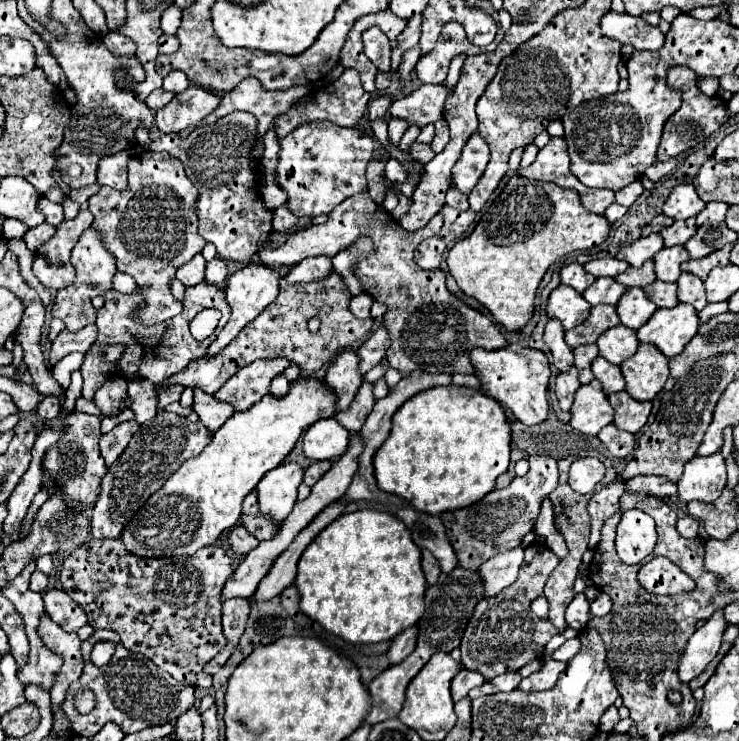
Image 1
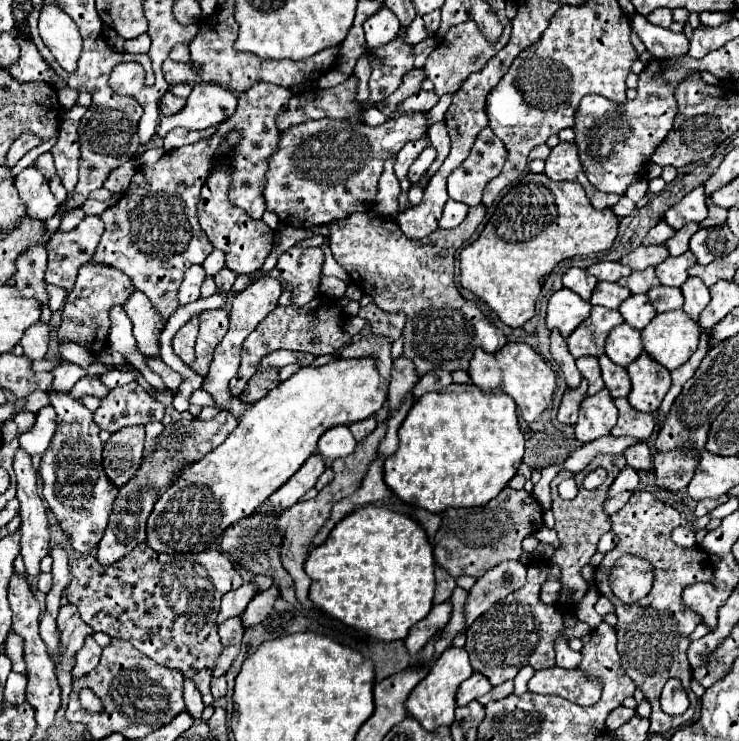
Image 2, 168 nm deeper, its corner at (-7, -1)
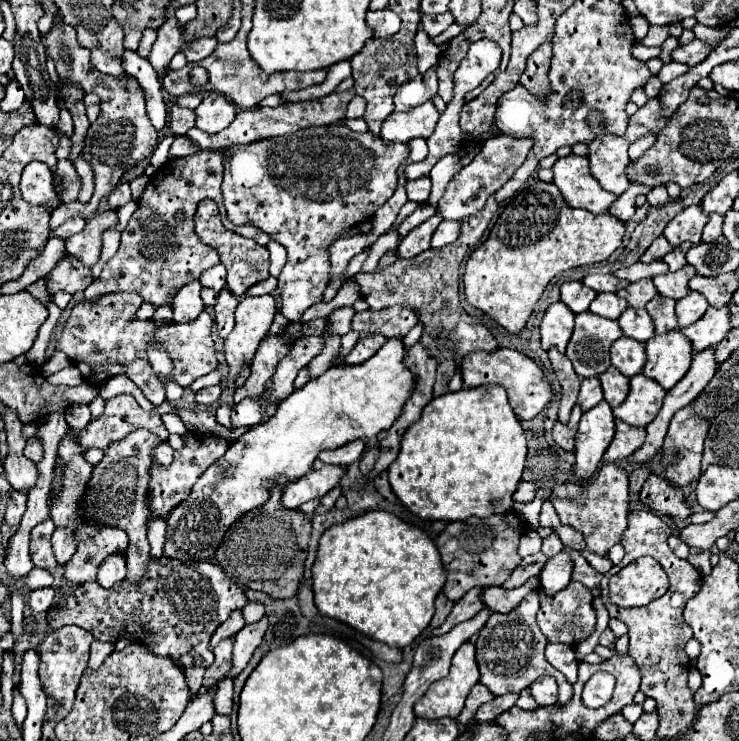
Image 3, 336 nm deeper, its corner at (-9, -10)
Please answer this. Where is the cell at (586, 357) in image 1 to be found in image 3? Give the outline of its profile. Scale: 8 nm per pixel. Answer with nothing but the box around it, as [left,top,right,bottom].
[578,378,604,410]

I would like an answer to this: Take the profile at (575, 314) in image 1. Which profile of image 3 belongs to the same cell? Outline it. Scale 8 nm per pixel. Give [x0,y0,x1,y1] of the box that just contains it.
[540,302,576,354]

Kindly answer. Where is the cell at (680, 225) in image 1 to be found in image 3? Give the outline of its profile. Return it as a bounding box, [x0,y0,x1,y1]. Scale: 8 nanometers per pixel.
[662,248,686,272]

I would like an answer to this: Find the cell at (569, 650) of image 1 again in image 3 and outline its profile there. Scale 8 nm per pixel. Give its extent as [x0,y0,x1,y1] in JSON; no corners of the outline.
[546,642,578,684]

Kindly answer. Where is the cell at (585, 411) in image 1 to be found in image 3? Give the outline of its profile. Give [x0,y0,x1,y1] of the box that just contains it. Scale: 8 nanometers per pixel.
[576,402,614,480]

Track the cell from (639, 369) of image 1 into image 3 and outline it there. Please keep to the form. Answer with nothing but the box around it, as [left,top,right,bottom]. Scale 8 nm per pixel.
[614,374,666,426]

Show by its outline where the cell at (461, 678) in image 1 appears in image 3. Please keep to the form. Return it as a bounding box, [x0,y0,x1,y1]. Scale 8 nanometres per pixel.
[456,684,494,724]

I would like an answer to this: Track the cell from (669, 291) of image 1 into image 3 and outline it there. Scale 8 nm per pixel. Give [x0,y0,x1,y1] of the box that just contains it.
[646,296,678,334]

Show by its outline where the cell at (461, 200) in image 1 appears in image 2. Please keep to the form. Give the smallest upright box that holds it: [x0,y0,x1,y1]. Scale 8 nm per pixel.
[438,199,468,229]

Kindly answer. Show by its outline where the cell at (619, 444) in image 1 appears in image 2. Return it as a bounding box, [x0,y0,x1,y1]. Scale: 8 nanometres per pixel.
[624,443,652,471]

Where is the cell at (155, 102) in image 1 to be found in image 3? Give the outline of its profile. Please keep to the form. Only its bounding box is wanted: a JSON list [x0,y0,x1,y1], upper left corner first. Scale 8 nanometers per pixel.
[168,104,194,134]

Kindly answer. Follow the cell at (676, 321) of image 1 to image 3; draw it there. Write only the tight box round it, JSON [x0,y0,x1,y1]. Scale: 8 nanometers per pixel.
[644,330,692,390]

